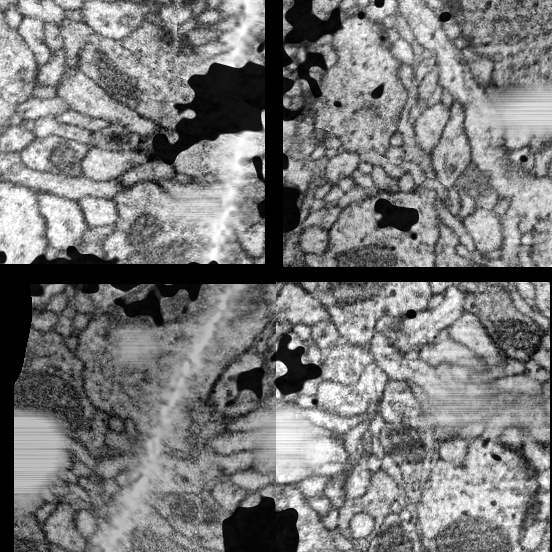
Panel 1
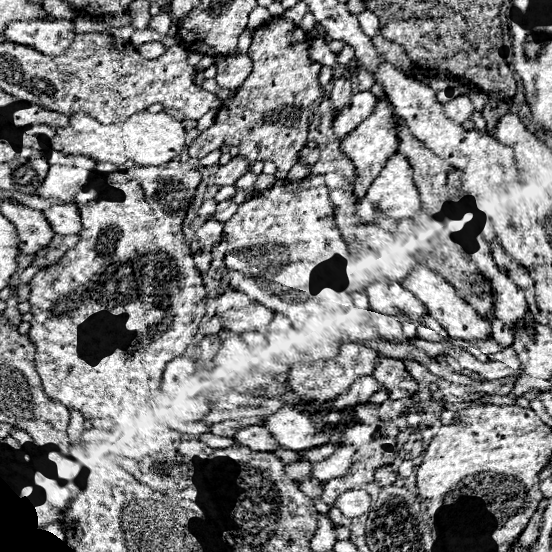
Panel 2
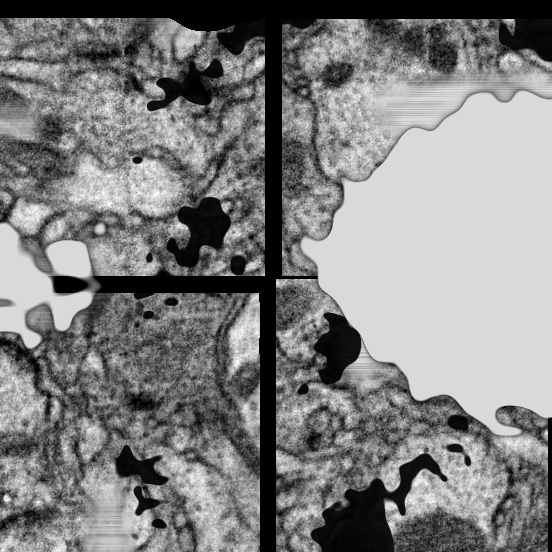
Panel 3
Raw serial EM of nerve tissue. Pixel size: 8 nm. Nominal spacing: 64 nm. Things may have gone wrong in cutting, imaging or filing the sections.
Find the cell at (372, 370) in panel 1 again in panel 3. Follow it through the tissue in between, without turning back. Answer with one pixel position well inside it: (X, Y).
(284, 425)

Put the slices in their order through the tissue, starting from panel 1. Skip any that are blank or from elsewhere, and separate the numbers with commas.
1, 2, 3

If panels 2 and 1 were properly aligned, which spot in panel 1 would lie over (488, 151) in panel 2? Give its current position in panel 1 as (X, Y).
(530, 186)

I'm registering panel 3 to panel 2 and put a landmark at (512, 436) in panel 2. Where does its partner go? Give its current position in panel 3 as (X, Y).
(466, 472)

